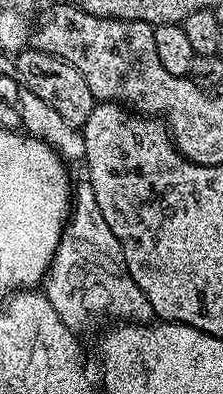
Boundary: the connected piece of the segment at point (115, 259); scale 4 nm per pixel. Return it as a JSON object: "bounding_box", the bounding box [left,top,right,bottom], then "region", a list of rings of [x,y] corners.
{"bounding_box":[44,183,154,331],"region":[[[82,183],[79,189],[77,186],[73,190],[72,208],[46,271],[44,292],[52,307],[56,307],[56,315],[75,331],[85,327],[86,317],[110,316],[118,323],[146,323],[154,317],[144,291],[136,287],[136,279],[132,279],[128,263],[124,263],[120,239],[112,235],[112,227],[104,220],[89,183]]]}

